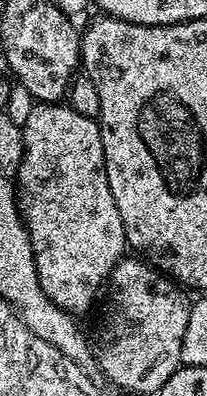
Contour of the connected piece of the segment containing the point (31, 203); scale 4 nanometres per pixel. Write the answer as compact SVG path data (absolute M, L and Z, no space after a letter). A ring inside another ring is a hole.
M37 103L34 104L31 113L29 113L29 119L24 121L21 128L23 130L23 158L20 159L17 166L17 174L19 173L17 204L19 216L23 218L31 240L31 250L35 256L35 266L37 267L37 279L41 283L41 291L45 291L45 295L50 301L57 303L57 307L61 307L66 313L80 315L79 313L85 312L94 303L99 288L102 285L104 288L105 282L129 249L125 227L121 223L121 211L117 211L117 203L113 203L113 191L109 191L109 179L105 175L105 151L101 143L99 122L94 117L77 115L77 111L73 111L70 104L67 103Z

